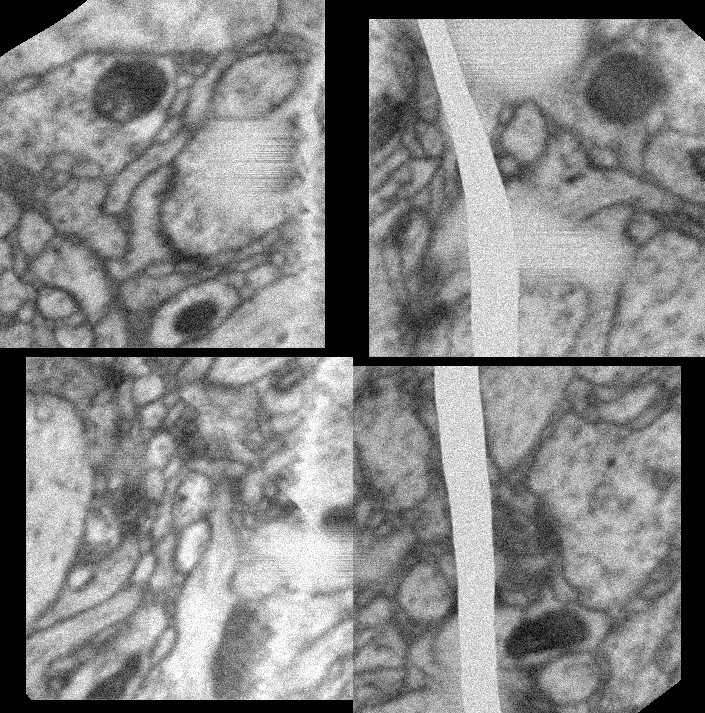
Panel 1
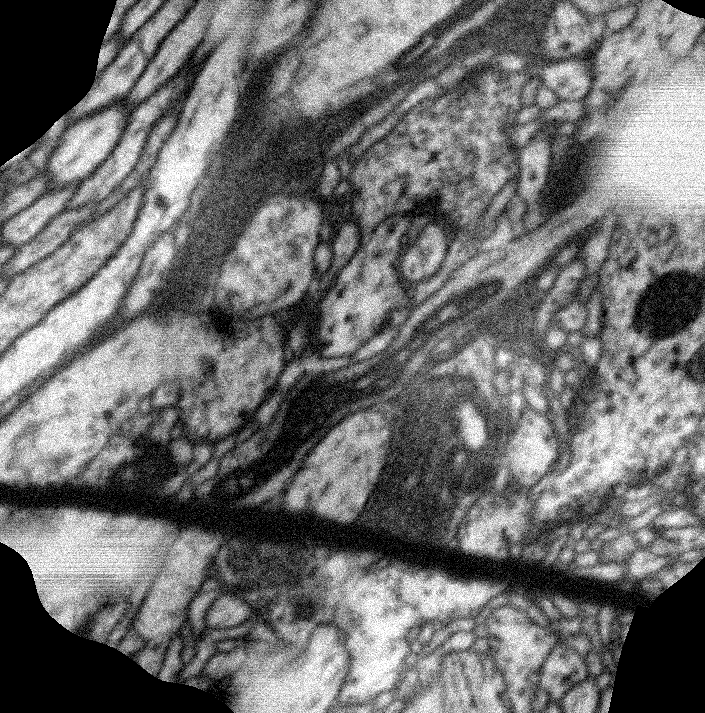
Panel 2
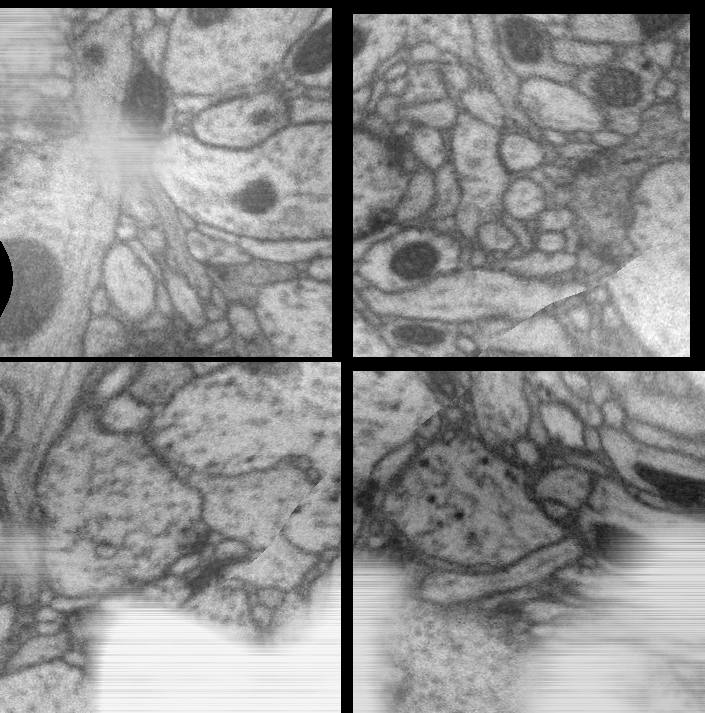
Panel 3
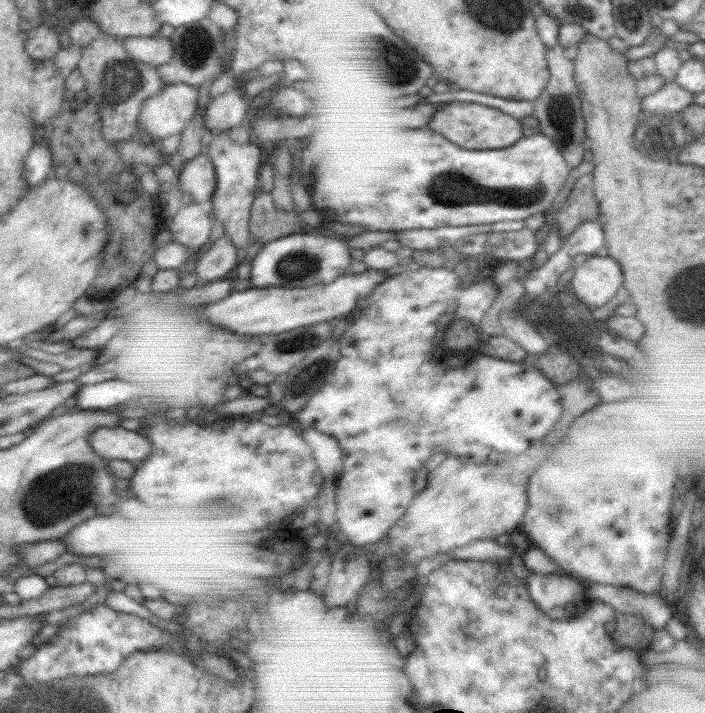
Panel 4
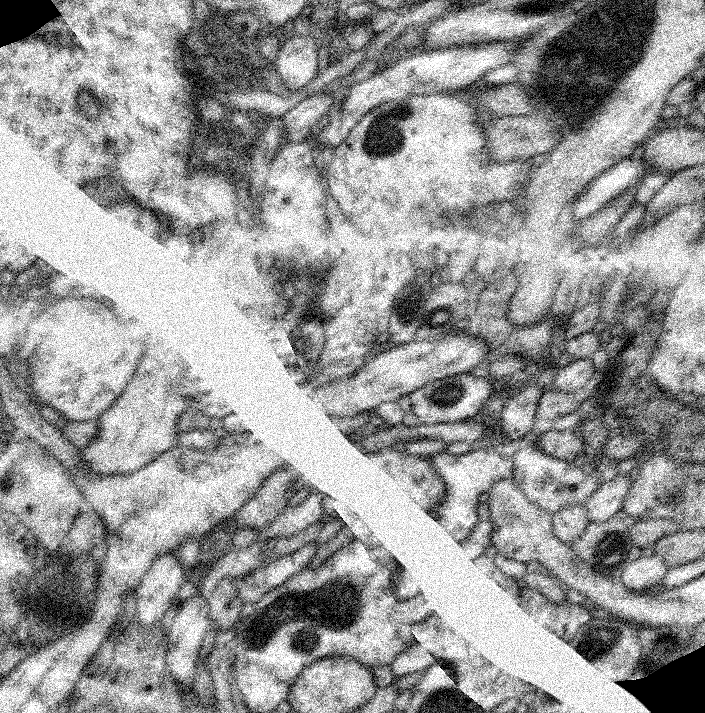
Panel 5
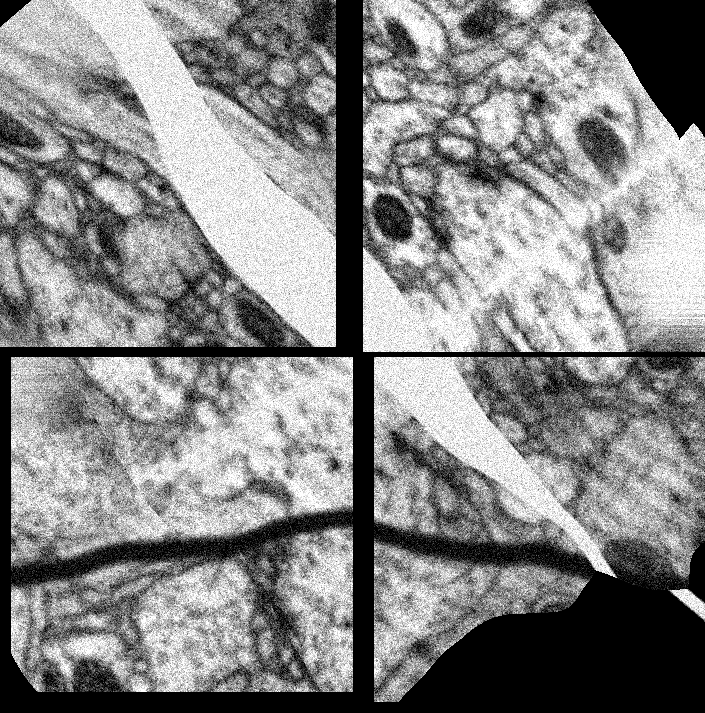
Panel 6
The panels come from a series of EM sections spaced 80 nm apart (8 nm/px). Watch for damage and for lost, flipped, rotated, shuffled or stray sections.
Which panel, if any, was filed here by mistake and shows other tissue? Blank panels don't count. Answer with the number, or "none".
2

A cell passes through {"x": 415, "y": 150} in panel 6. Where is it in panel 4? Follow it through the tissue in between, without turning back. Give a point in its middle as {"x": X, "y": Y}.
{"x": 266, "y": 223}

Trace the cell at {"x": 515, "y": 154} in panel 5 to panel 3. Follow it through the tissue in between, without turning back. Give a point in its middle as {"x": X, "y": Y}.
{"x": 572, "y": 487}

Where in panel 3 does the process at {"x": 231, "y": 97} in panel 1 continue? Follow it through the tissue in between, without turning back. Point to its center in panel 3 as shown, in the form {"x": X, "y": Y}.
{"x": 239, "y": 123}

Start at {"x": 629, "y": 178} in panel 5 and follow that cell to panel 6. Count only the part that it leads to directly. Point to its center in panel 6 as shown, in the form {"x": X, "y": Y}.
{"x": 121, "y": 197}

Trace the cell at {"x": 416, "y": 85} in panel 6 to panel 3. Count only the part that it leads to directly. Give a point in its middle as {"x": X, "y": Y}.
{"x": 481, "y": 103}

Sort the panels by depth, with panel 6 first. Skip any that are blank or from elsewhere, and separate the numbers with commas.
6, 3, 4, 1, 5

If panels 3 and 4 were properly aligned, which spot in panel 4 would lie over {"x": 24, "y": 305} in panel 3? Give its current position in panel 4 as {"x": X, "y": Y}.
{"x": 698, "y": 310}

